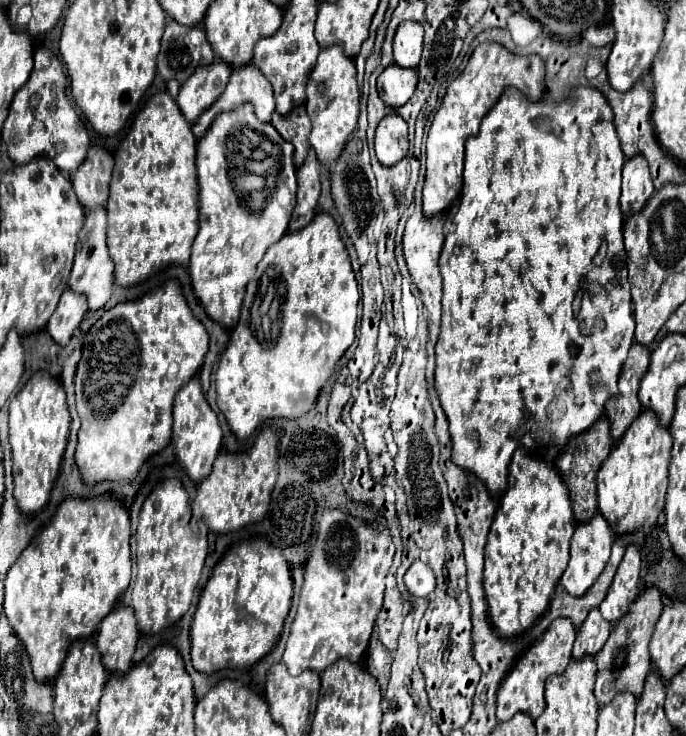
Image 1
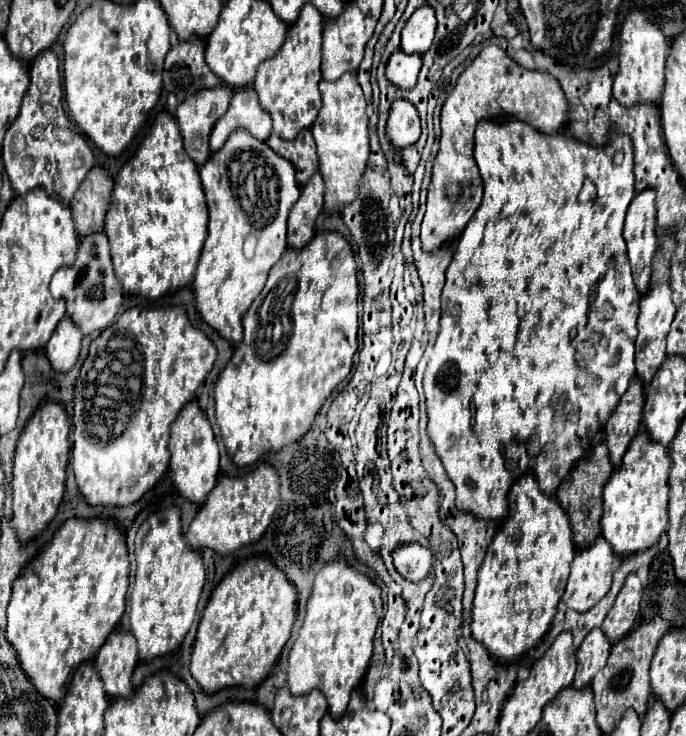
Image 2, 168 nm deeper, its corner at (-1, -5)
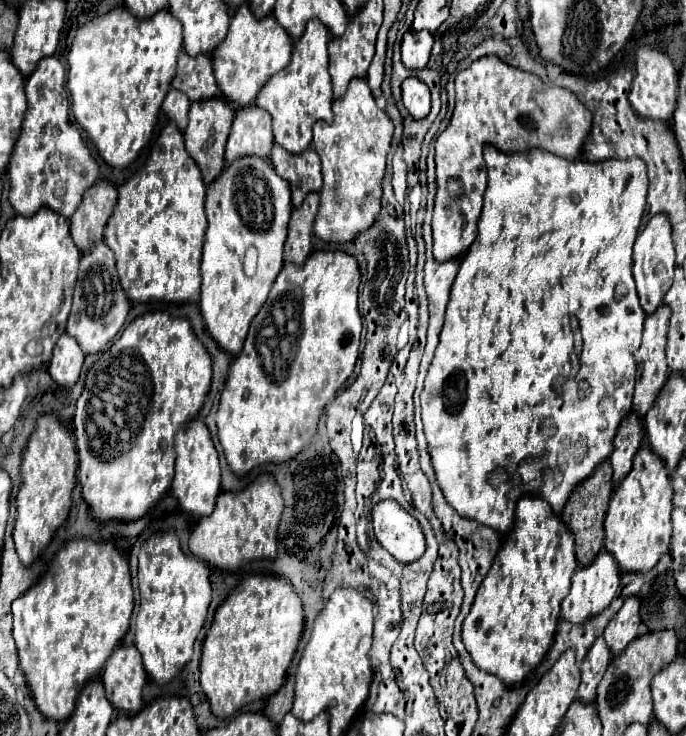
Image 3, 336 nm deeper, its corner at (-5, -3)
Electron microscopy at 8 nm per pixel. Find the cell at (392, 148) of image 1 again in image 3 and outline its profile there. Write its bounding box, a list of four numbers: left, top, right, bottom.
[402,78,430,120]

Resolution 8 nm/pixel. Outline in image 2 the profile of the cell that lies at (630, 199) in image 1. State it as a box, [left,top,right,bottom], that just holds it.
[624,192,658,294]

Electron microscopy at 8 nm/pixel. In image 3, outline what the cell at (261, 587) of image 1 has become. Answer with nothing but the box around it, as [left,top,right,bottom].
[200,574,304,718]

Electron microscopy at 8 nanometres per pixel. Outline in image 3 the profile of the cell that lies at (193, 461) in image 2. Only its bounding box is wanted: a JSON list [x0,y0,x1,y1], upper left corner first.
[172,418,220,518]

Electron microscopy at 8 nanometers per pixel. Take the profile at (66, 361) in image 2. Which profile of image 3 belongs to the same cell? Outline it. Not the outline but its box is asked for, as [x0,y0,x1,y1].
[48,334,84,388]

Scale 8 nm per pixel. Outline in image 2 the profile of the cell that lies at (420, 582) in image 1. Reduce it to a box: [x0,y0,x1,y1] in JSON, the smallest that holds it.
[392,542,432,580]

